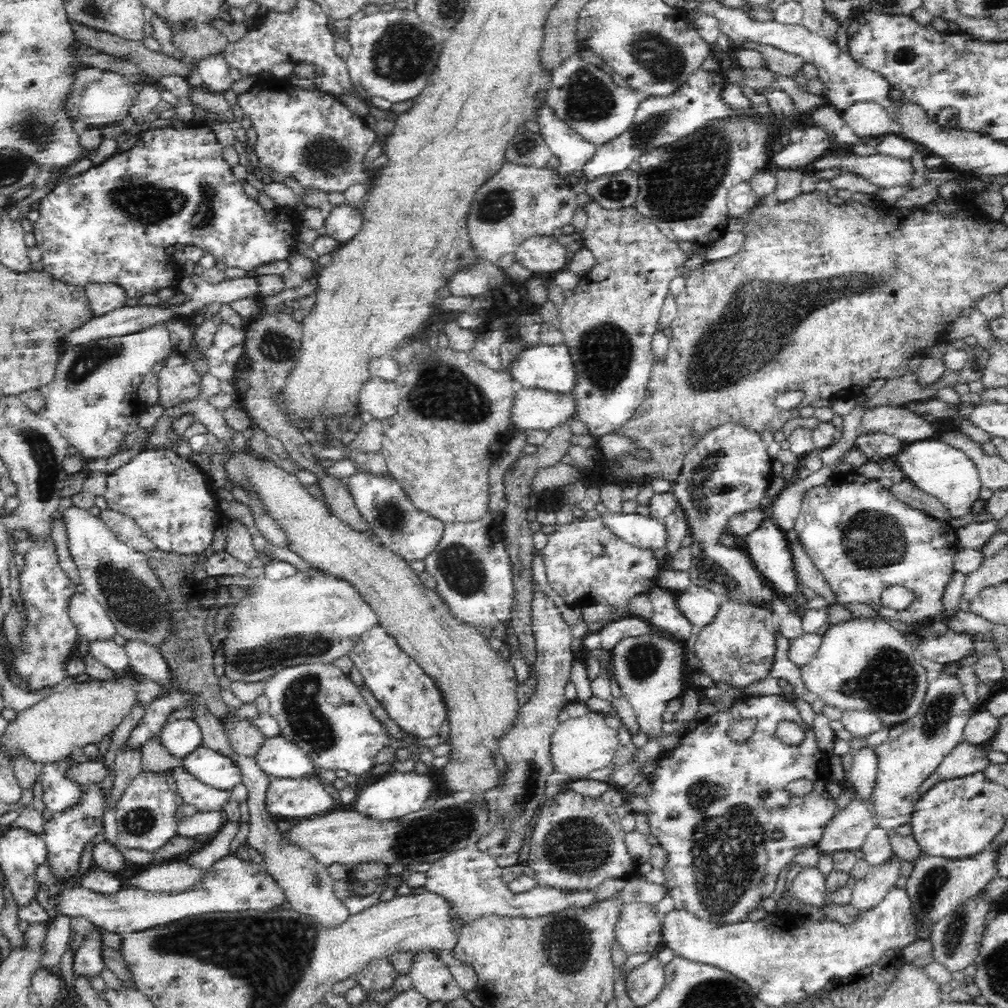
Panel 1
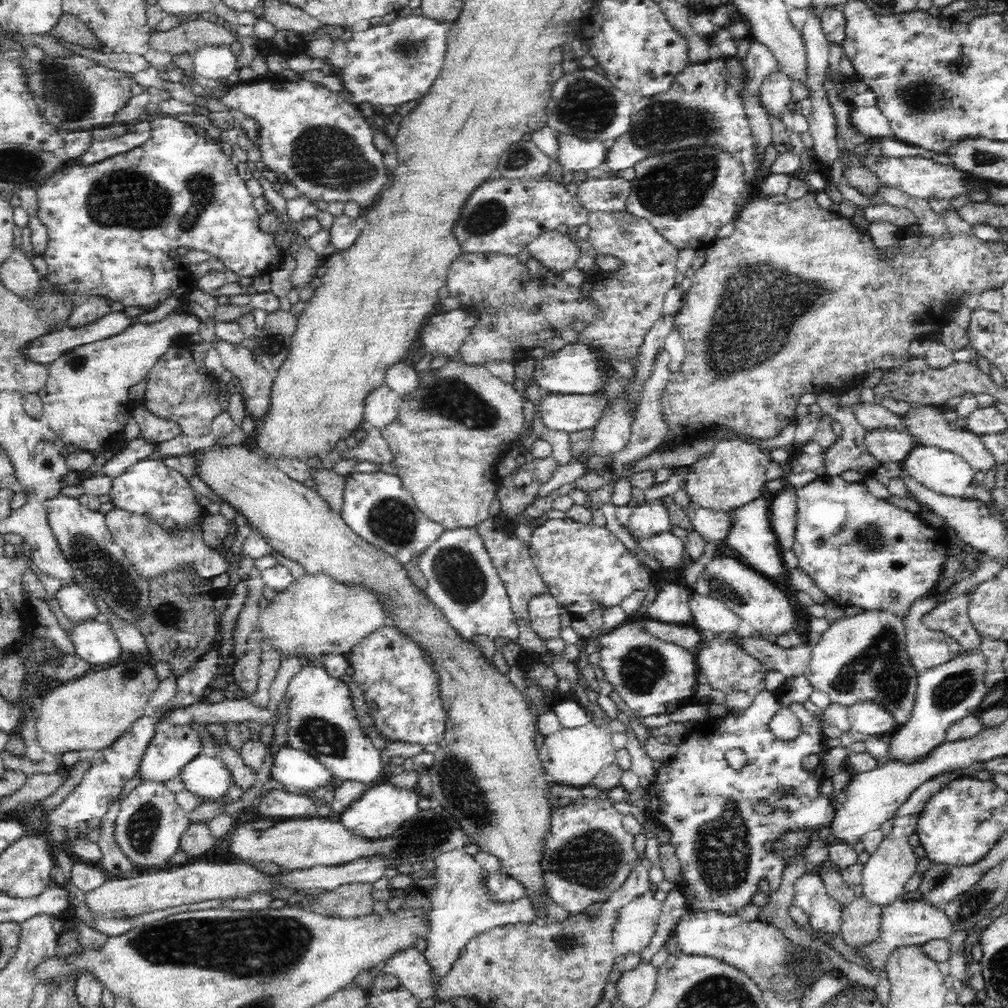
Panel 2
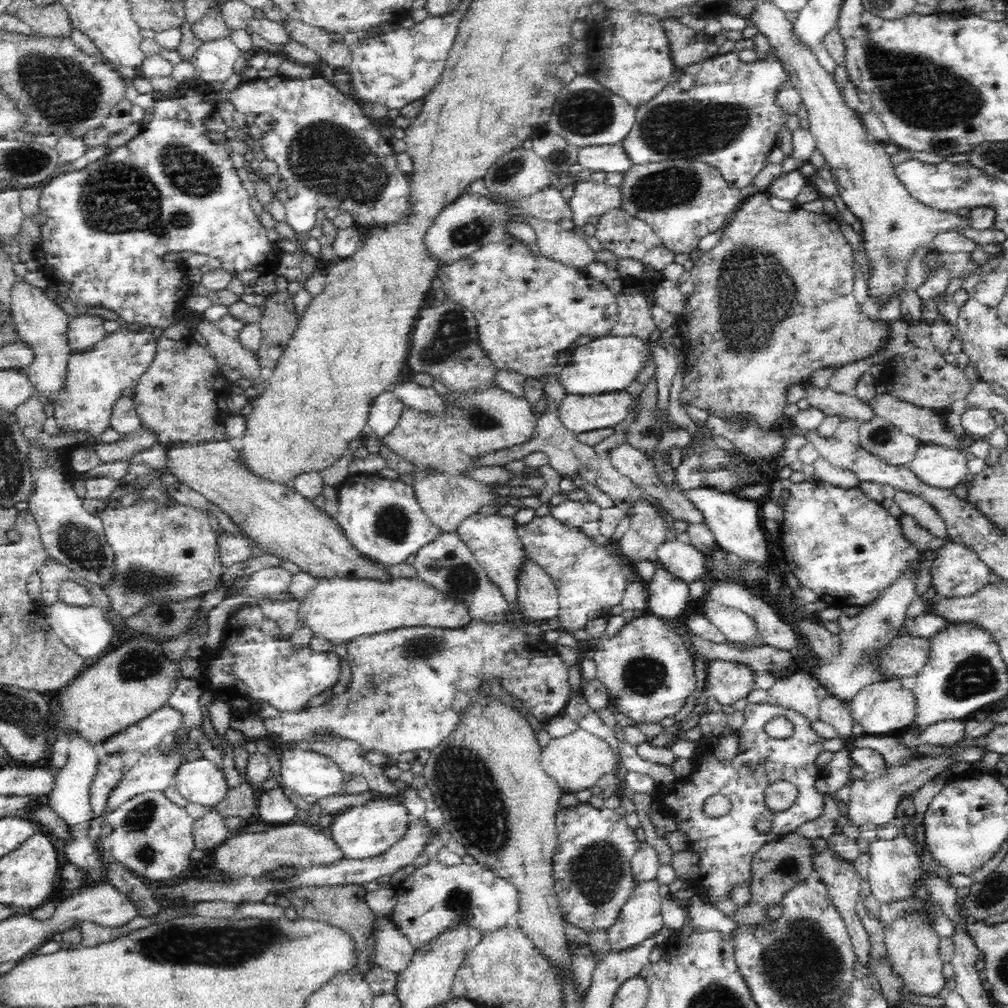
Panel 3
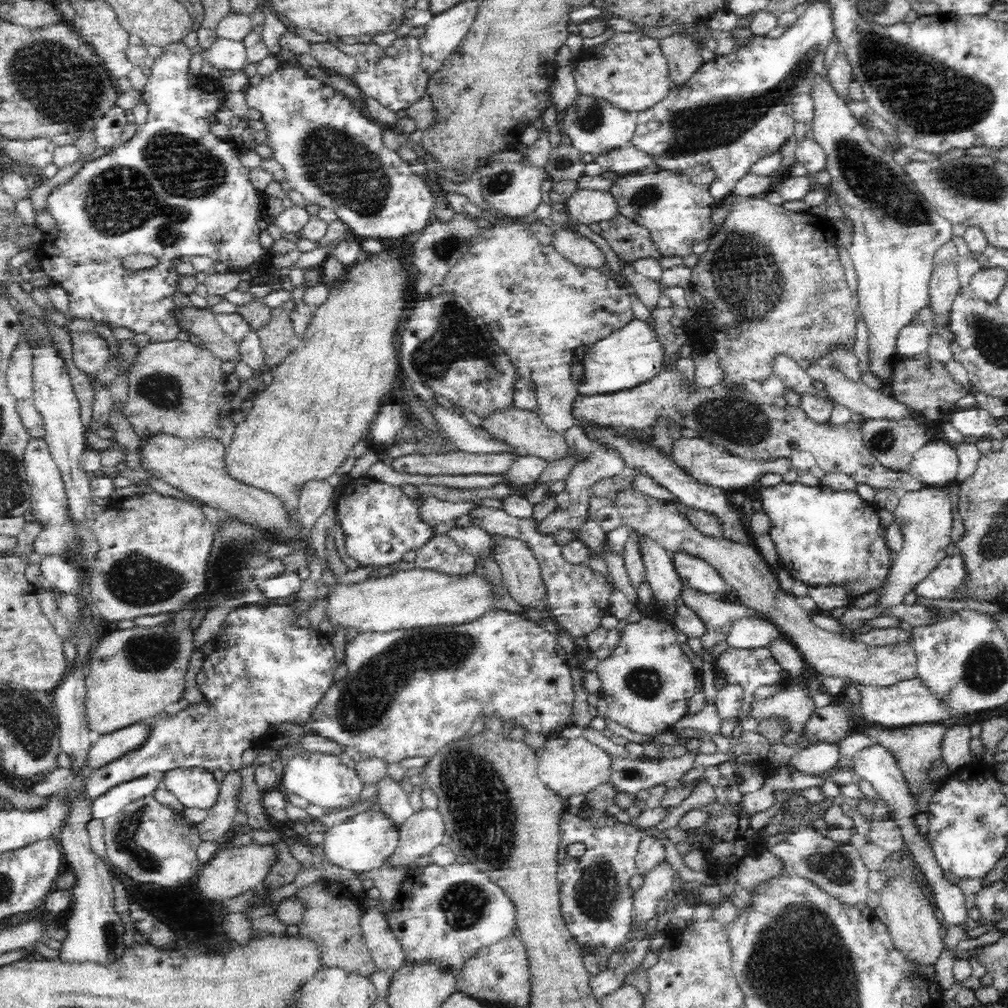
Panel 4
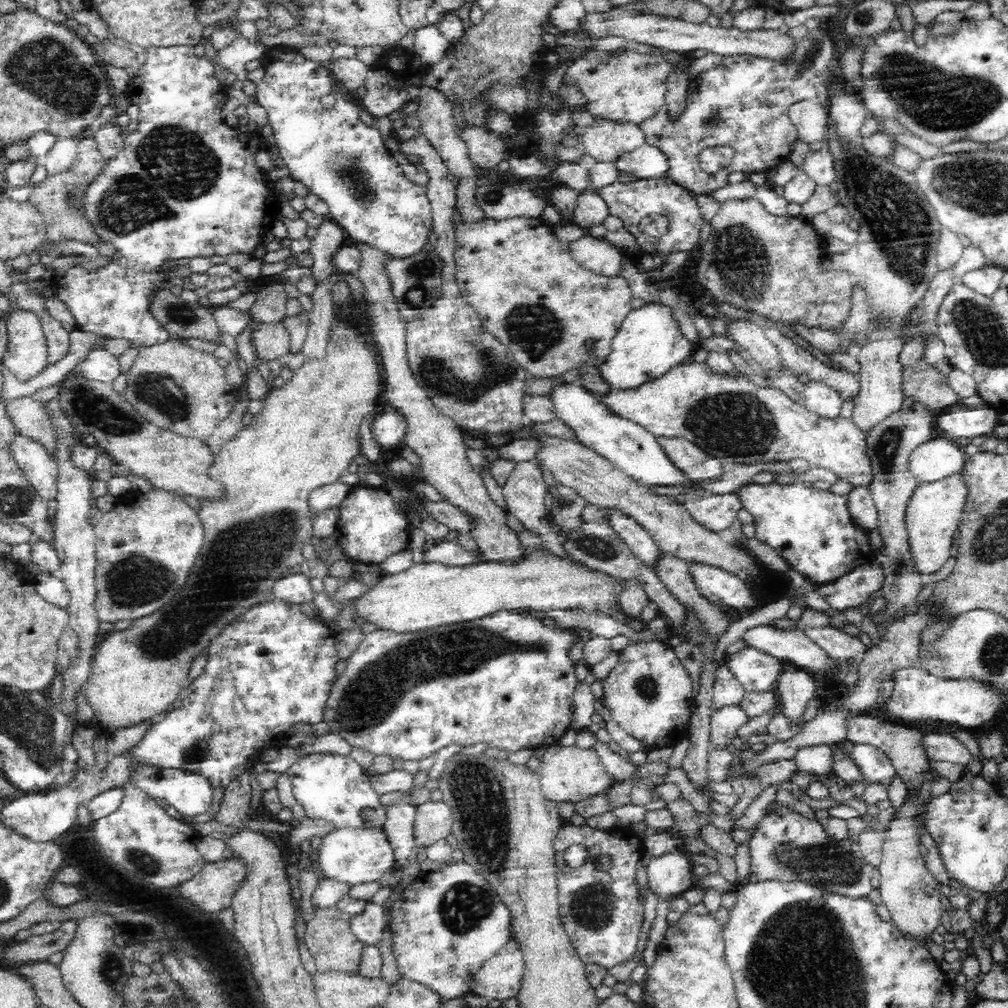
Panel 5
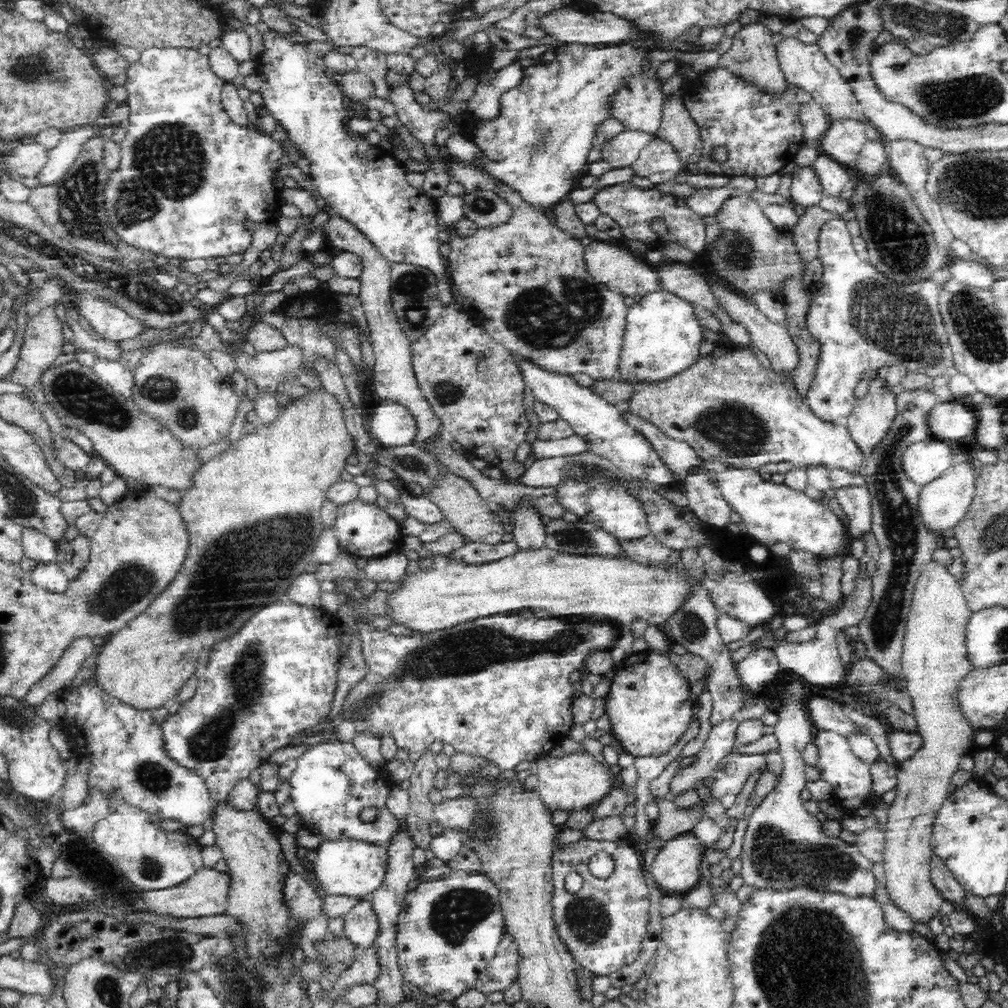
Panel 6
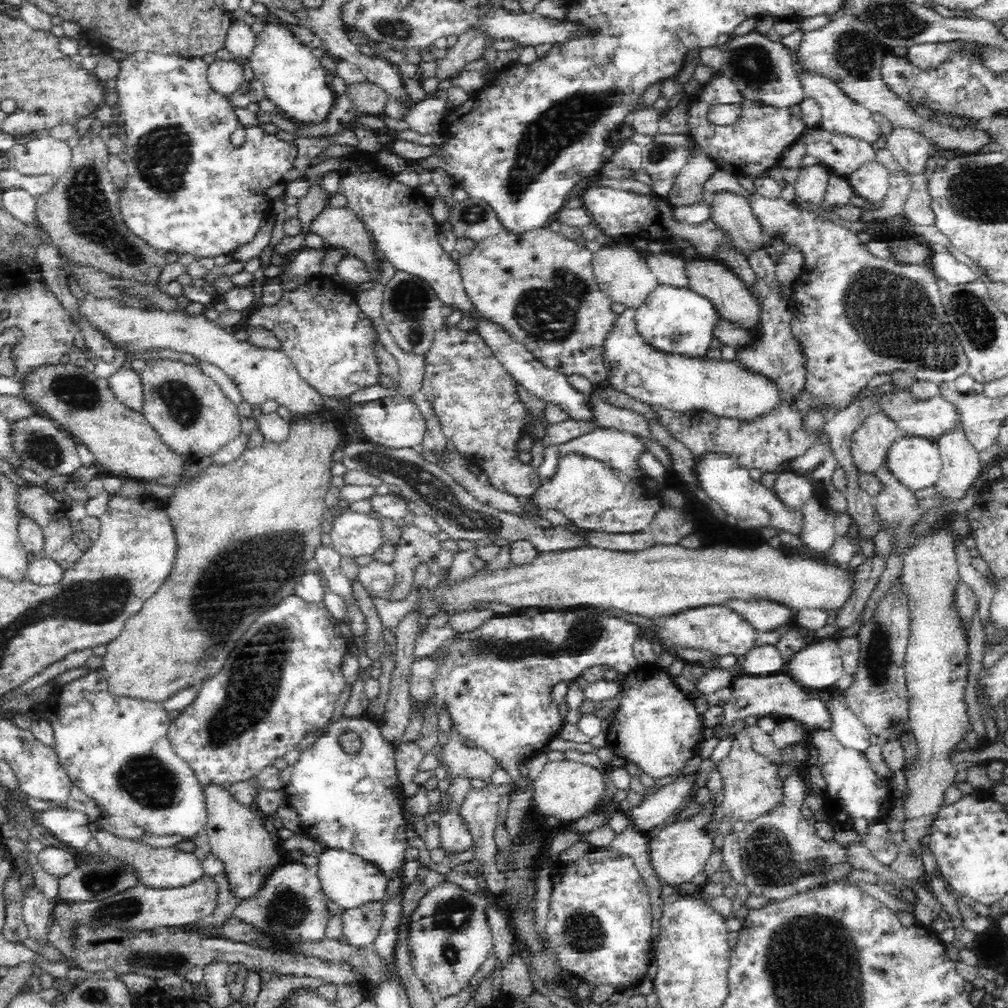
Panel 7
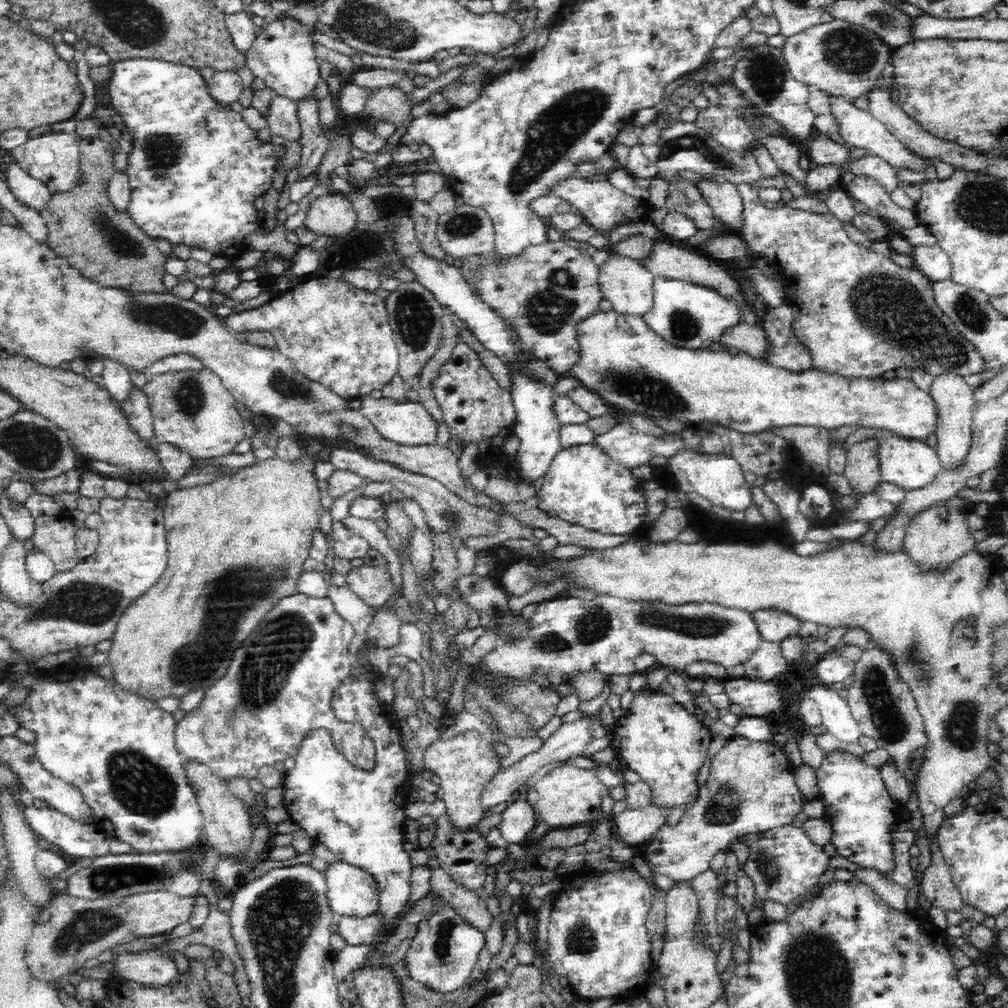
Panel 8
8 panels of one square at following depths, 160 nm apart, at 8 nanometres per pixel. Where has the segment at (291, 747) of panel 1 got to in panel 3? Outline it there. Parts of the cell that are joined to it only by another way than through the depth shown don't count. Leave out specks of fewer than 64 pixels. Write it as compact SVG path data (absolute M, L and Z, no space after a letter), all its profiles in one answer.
M294 747L282 752L280 760L280 776L286 788L291 788L297 796L314 796L317 799L332 795L344 795L344 774L326 756Z

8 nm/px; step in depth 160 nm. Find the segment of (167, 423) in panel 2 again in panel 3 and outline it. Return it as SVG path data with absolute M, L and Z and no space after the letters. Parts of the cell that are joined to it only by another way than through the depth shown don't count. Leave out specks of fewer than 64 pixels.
M141 425L134 432L121 435L114 443L99 444L96 446L95 451L102 462L108 462L122 457L132 457L134 453L150 448L156 443L158 443L156 430L152 429L152 427Z

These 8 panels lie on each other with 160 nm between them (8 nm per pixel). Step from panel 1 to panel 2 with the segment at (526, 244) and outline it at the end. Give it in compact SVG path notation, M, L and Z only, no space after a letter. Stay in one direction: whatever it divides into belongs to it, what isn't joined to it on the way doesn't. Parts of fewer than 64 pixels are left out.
M557 230L542 232L538 238L528 243L528 252L547 270L556 272L576 267L577 260L582 256L575 238Z

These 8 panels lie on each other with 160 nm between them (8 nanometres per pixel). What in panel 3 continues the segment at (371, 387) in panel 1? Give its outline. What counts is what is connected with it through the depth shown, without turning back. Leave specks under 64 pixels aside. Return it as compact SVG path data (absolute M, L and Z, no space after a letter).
M391 389L386 390L372 400L365 426L375 434L376 438L382 439L396 426L404 407L405 405Z

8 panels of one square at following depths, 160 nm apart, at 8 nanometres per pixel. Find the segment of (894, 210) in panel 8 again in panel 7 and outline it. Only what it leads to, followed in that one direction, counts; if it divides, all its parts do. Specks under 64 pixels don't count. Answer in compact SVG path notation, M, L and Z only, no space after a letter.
M880 160L864 161L854 172L845 176L856 195L865 198L870 207L878 206L885 197L889 180L888 168Z

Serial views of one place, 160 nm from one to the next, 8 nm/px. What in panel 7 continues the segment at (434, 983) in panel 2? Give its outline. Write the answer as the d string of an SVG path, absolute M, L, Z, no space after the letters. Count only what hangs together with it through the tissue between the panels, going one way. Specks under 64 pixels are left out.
M376 901L346 909L342 916L342 935L352 946L371 947L378 934L382 915L382 909Z

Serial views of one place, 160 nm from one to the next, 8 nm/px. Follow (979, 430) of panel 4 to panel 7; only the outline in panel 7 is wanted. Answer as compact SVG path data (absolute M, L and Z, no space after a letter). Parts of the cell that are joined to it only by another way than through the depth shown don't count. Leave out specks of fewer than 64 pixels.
M900 390L892 397L885 397L877 408L884 409L886 414L898 423L903 436L912 435L937 440L946 432L954 432L964 424L958 407L940 396L930 398L930 401L915 401L907 390Z

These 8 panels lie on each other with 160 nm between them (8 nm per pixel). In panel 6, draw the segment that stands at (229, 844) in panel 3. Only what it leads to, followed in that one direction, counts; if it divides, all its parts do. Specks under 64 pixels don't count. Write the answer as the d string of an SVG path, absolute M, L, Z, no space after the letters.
M204 866L198 870L188 881L172 886L164 890L142 891L144 902L148 908L138 906L138 910L148 910L154 913L172 915L180 918L198 918L201 916L216 916L227 910L227 898L229 897L231 876L226 872L218 872L214 868Z

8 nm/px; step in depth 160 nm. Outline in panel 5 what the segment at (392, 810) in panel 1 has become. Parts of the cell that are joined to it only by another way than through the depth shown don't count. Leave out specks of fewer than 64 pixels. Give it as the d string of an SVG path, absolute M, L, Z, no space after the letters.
M382 825L335 828L322 838L322 843L315 858L324 878L336 878L341 882L348 882L350 886L366 882L377 882L386 870L390 870L395 866L394 851Z

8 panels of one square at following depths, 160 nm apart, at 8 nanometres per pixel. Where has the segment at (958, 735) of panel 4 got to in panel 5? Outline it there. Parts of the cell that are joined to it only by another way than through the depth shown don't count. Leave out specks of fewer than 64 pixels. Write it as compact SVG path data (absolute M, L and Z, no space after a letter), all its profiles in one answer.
M930 732L925 735L925 748L928 757L933 761L946 761L966 767L972 760L970 750L952 734L946 732Z

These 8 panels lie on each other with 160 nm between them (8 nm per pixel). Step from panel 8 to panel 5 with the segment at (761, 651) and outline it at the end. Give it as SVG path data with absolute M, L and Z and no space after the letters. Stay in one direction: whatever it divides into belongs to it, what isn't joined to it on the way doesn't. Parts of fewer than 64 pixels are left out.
M750 647L727 655L724 663L745 692L776 688L784 665L779 658Z

